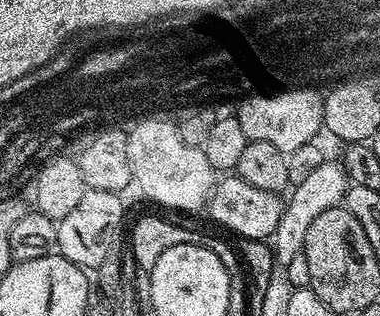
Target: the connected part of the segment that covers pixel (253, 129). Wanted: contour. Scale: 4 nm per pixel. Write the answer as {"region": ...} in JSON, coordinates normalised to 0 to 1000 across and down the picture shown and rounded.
{"region":[[[745,282],[737,294],[708,294],[692,288],[629,320],[639,323],[629,332],[624,367],[650,443],[718,453],[718,465],[753,487],[795,456],[826,449],[829,430],[850,408],[853,297],[829,282]]]}

